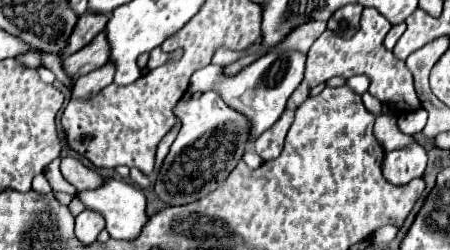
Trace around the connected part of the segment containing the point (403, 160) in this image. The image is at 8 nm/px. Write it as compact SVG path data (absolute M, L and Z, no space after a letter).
M411 143L411 147L385 153L383 177L391 185L407 185L411 179L423 175L425 165L427 165L425 149L419 143Z

